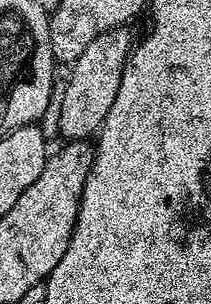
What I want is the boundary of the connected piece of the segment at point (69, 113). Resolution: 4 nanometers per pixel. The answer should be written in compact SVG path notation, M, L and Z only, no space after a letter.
M130 27L114 28L105 34L97 34L81 58L70 65L67 82L62 85L61 114L59 124L59 136L64 141L73 140L90 141L102 128L113 101L117 98L117 89L121 86L121 74L125 68L125 62L129 58L133 47Z

